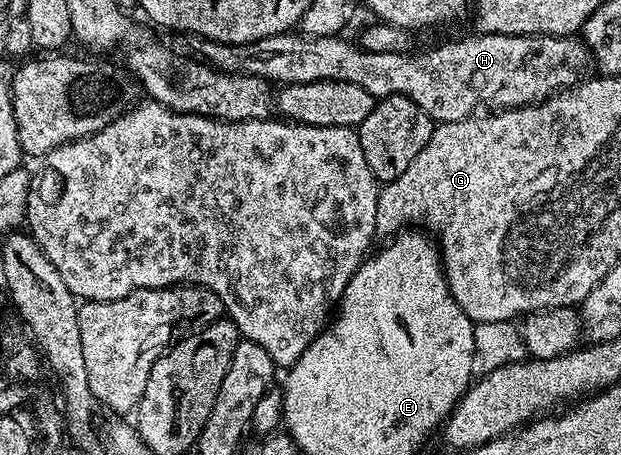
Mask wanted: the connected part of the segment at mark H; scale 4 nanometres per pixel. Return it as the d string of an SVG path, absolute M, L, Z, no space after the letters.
M290 32L267 36L258 42L247 44L223 44L196 36L188 39L194 55L200 56L209 65L228 74L246 74L252 78L263 78L273 84L307 84L309 81L346 81L366 89L377 100L398 94L415 100L423 112L434 123L454 122L470 117L482 107L494 111L514 110L517 106L531 106L545 101L546 98L569 87L577 85L590 73L591 55L584 41L577 36L560 38L554 34L483 34L473 32L470 38L461 38L458 42L445 42L434 50L425 50L422 54L406 52L367 52L344 42L344 37L310 38L308 34Z

